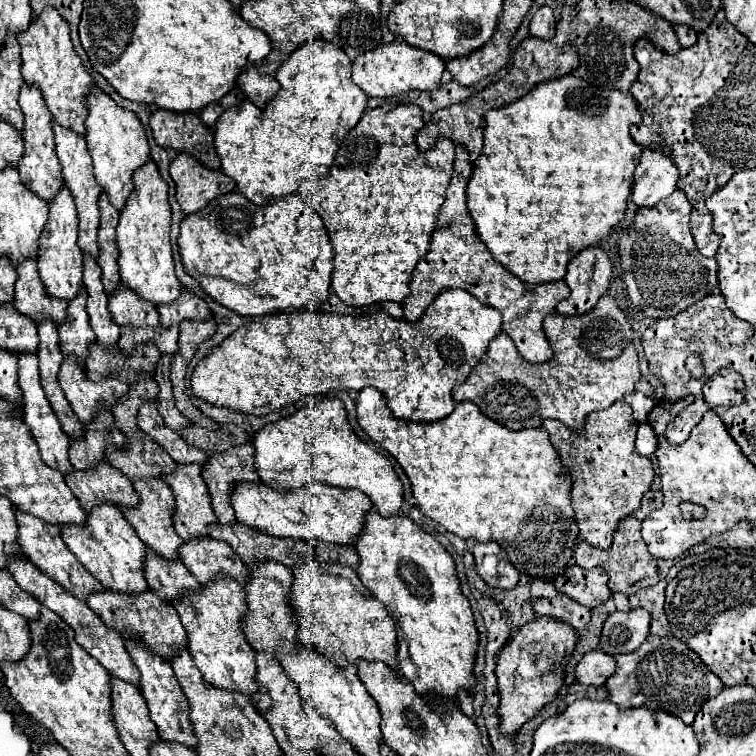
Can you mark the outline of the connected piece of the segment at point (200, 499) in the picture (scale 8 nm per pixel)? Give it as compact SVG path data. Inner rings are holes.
M188 464L188 468L176 466L176 472L172 476L164 476L164 482L176 496L174 528L182 540L208 536L206 528L210 524L218 524L212 510L208 486L204 484L200 474L202 468L198 464Z

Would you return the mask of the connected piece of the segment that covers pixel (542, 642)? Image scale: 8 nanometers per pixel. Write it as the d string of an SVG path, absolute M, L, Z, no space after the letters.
M540 616L524 624L516 636L500 650L496 664L496 678L500 690L500 722L504 734L516 734L524 722L534 718L542 706L552 702L562 684L564 684L564 664L572 656L576 642L580 640L578 632L568 624L556 618Z

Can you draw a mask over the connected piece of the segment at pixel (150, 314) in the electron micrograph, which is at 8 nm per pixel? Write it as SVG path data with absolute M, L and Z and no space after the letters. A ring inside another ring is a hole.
M120 284L120 288L108 296L110 314L112 320L122 328L142 328L142 326L160 326L158 312L150 304L144 304L140 296L134 292L128 292L126 284Z

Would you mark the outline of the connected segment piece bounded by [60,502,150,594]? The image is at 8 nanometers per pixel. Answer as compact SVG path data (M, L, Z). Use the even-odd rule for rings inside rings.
M104 502L96 506L88 514L88 520L84 526L68 526L68 528L60 528L60 532L68 550L96 580L100 580L100 584L106 590L126 592L126 594L140 594L150 590L144 578L146 546L136 536L134 528L126 522L124 514L114 504Z

